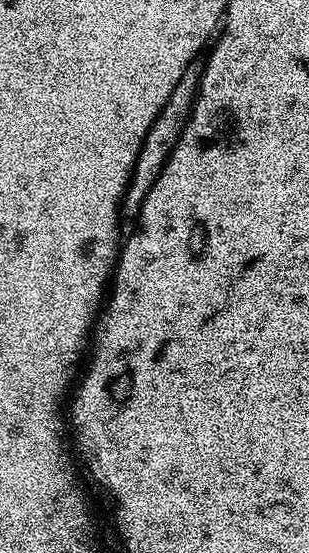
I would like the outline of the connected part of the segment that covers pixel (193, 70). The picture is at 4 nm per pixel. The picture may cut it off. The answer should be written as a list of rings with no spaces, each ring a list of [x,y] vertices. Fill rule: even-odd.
[[[200,63],[190,64],[188,70],[183,74],[183,78],[179,78],[175,90],[171,90],[171,98],[167,98],[163,110],[159,110],[151,130],[147,130],[147,134],[143,138],[143,146],[135,158],[133,173],[129,176],[129,186],[125,189],[125,197],[121,200],[121,214],[126,221],[136,221],[143,206],[143,198],[147,198],[147,194],[151,194],[151,186],[155,186],[157,179],[162,176],[163,166],[167,162],[171,150],[175,150],[175,146],[187,126],[193,102],[197,97],[197,85],[201,82],[201,70]]]

